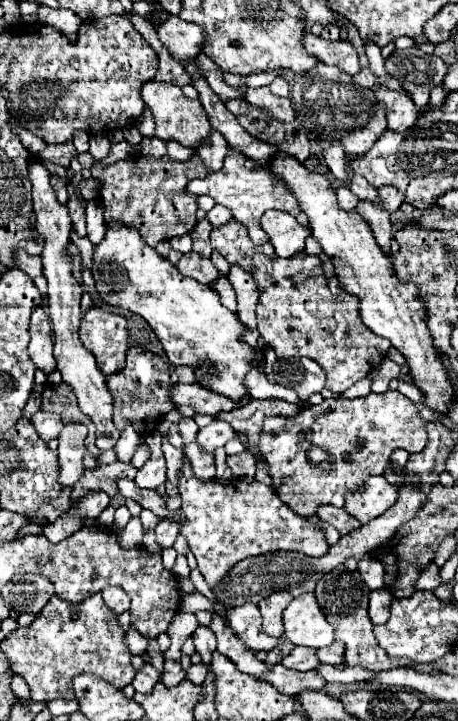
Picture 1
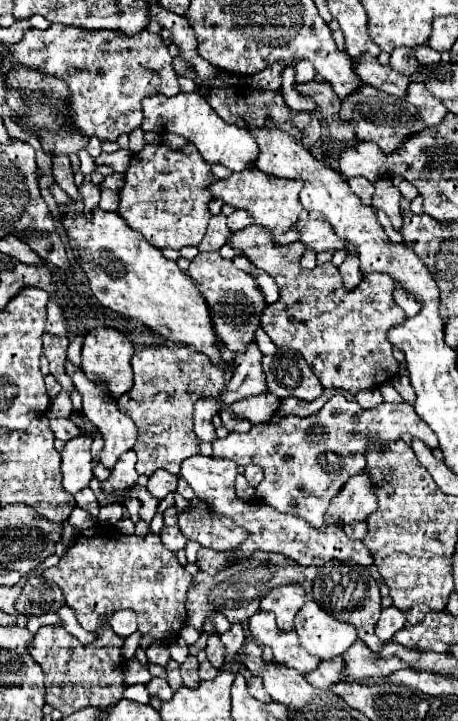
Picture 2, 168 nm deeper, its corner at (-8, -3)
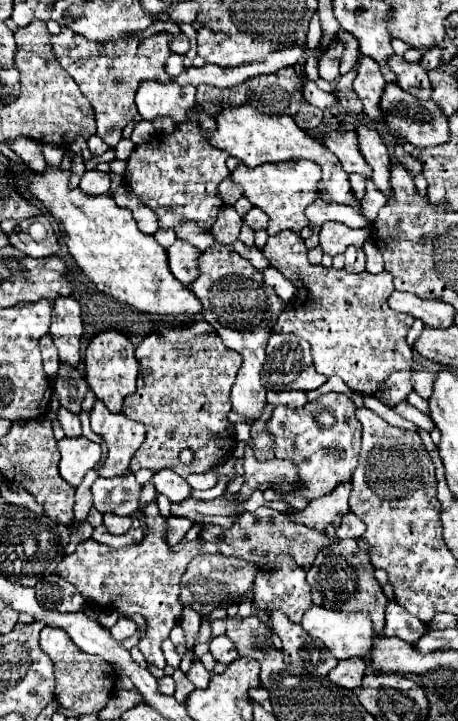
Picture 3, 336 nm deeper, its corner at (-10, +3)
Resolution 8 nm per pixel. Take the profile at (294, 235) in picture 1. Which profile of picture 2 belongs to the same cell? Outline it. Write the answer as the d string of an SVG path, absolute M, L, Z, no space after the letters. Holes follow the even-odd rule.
M324 220L298 222L296 228L300 232L300 242L314 252L322 252L322 250L330 250L330 248L342 250L342 240L338 240L338 236L334 236L334 230Z

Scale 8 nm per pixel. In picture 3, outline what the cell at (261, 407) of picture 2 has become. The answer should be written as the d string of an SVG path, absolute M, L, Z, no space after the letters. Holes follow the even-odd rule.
M284 390L284 392L268 392L268 402L272 406L286 404L286 406L298 408L298 406L304 406L308 402L308 398L306 398L306 392L302 392L302 390Z

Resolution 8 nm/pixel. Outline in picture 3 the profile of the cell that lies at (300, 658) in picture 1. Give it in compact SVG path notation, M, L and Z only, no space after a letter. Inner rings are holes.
M350 658L350 660L340 660L338 666L330 672L328 680L342 686L342 688L358 688L362 684L362 678L366 674L366 662L362 658Z

